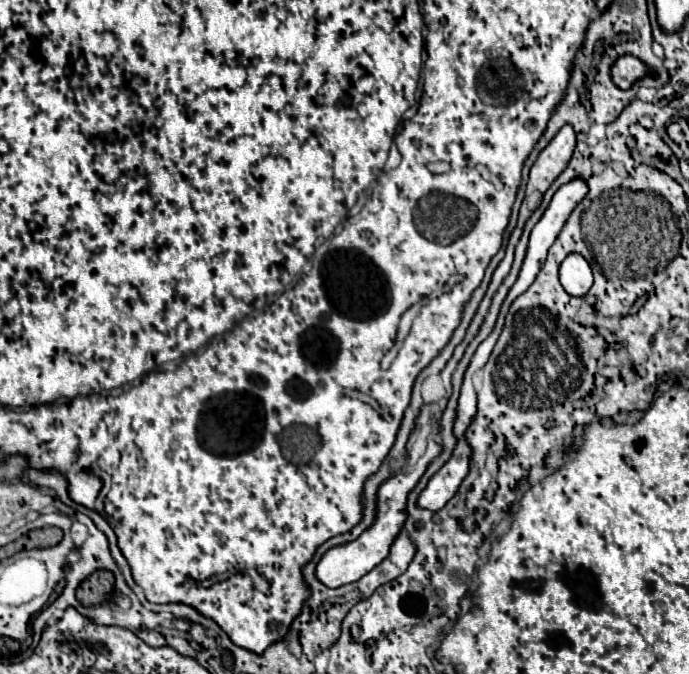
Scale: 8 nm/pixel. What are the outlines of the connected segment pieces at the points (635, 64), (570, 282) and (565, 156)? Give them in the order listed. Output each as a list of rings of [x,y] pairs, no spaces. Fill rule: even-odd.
[[[622,56],[612,66],[612,80],[620,90],[632,88],[634,82],[642,80],[648,74],[652,74],[652,70],[636,56]]]
[[[570,254],[560,266],[560,282],[572,296],[584,296],[592,286],[592,268],[580,254]]]
[[[564,126],[552,142],[540,152],[538,160],[534,162],[530,170],[530,180],[526,186],[526,198],[524,198],[524,208],[534,212],[540,202],[544,192],[550,188],[550,184],[562,174],[572,158],[576,146],[576,134],[570,126]]]

